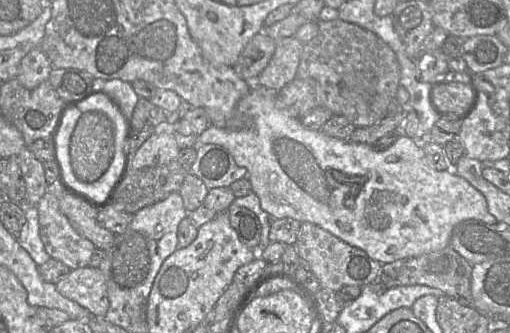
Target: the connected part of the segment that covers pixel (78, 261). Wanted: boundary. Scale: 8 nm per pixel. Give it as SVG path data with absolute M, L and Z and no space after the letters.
M61 179L47 185L46 192L37 204L39 233L46 252L51 258L61 261L71 270L89 266L95 245L81 236L70 224L59 208L59 198L63 195Z

